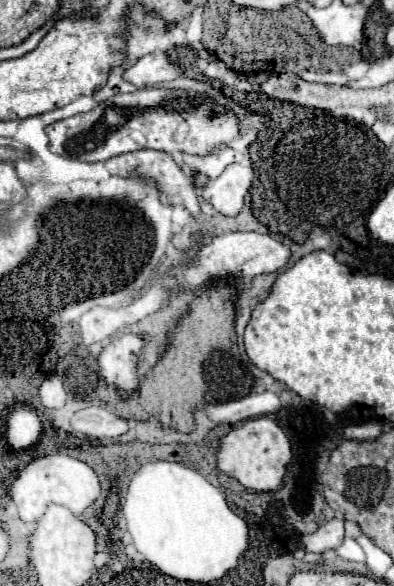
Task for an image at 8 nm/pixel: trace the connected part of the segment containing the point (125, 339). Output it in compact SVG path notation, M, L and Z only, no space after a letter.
M134 334L122 336L112 344L108 344L98 356L100 372L106 378L106 382L126 392L134 390L138 386L136 364L138 364L138 354L142 346L144 342Z

